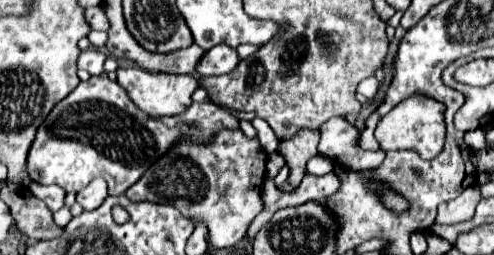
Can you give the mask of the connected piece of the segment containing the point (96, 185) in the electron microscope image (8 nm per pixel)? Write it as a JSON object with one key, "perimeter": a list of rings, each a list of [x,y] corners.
{"perimeter":[[[97,177],[93,179],[85,189],[81,189],[77,193],[77,203],[85,209],[85,211],[93,211],[97,209],[97,205],[101,205],[101,201],[105,201],[107,197],[107,185],[105,179]]]}

